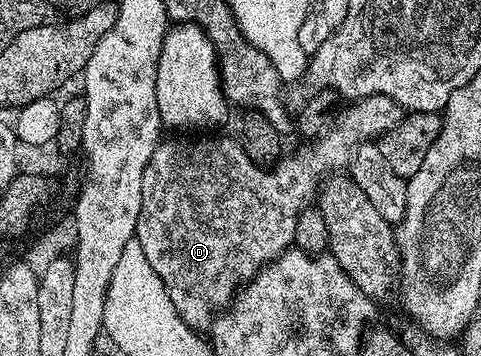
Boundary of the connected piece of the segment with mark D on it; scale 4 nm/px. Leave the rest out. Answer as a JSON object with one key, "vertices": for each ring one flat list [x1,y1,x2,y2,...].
{"vertices":[[388,95,360,97,349,108,350,110,343,115,342,122,338,126,335,124,314,145,319,144,315,149,298,149,295,153,287,152,269,167,252,163,252,159,248,159,248,155,242,150,241,144,235,138,234,141,230,137,202,137,199,141,169,141,169,139,163,139,158,142,156,151,152,151,152,159,148,159,148,167,144,167,142,198,140,199,140,219,136,223,134,235,138,239,140,246,143,247,148,262,150,262,160,279,163,280,164,289,168,293,168,298,172,301,174,307,176,307,176,311,184,323,190,325,191,328,197,331,209,330,216,314,219,311,225,310,233,302,235,293,239,292,242,286,255,277,265,265,270,261,275,261,280,254,286,252,287,249,295,244,294,236,296,235,297,217,315,200,320,188,320,182,327,172,327,170,325,171,326,165,345,166,359,145,373,142,375,139,381,137,386,130,396,127,396,123,400,123,400,119,404,115,402,106,395,103]]}

